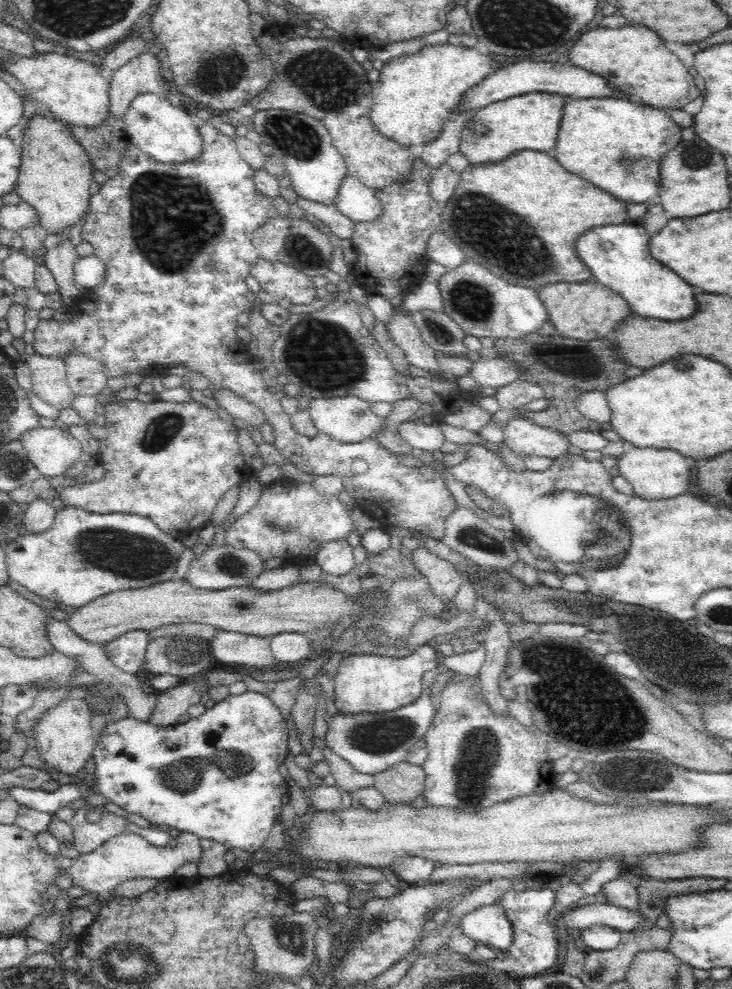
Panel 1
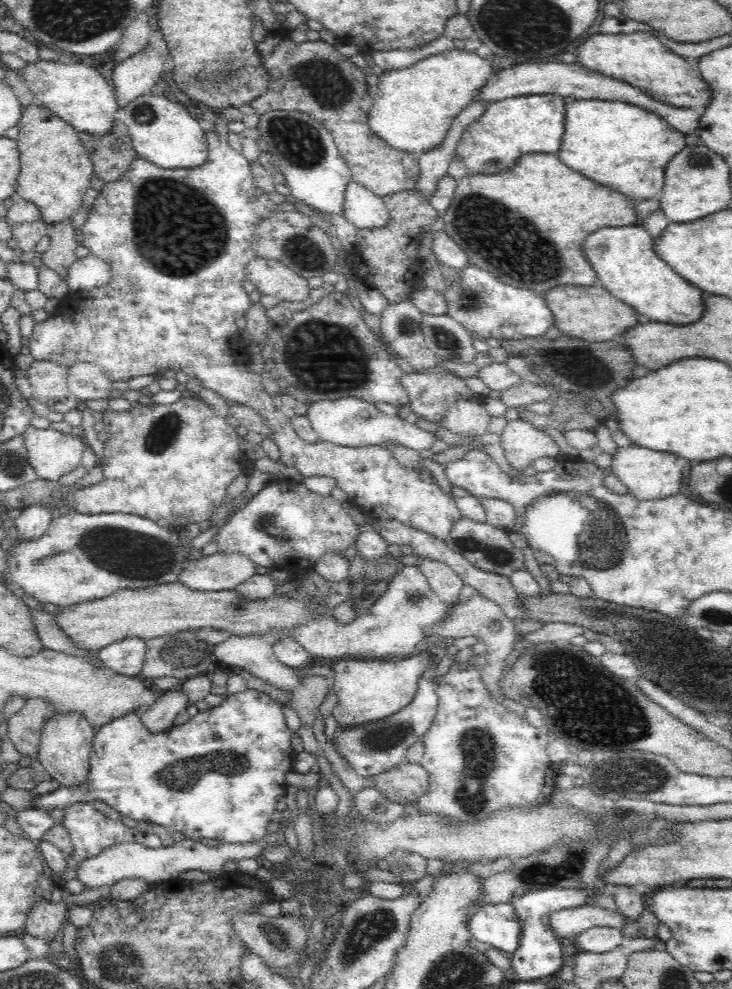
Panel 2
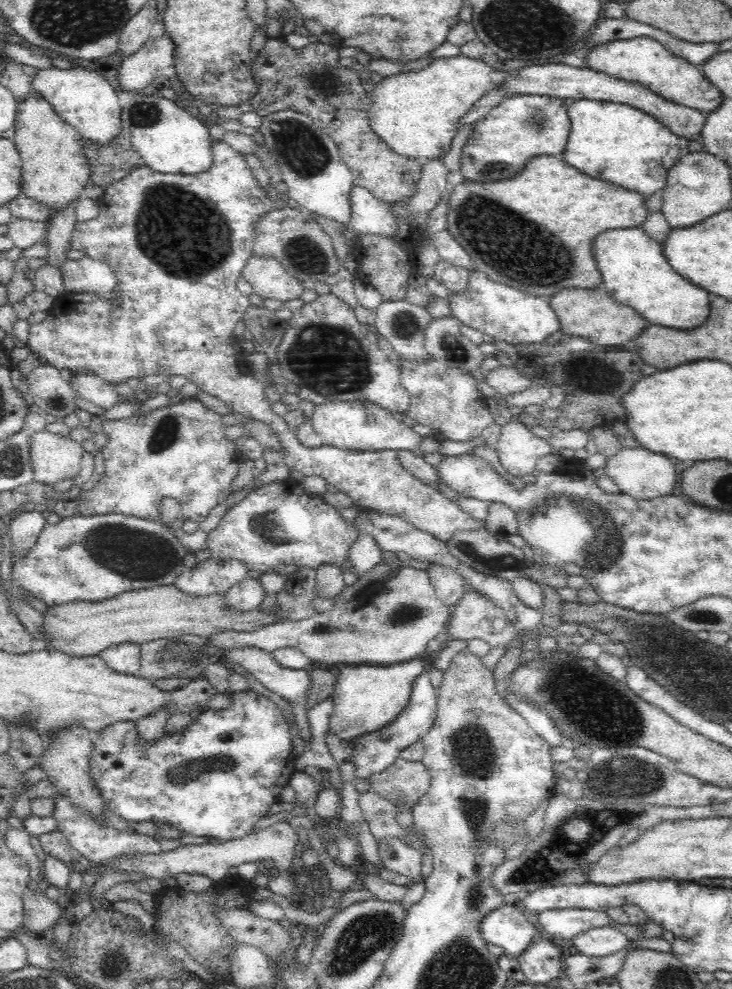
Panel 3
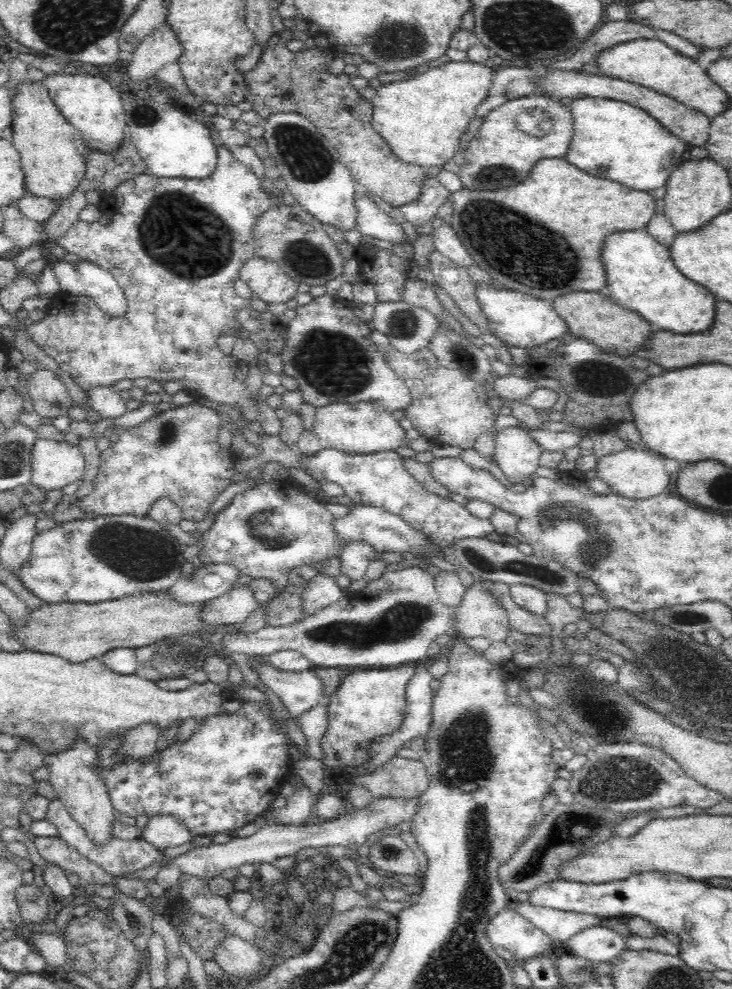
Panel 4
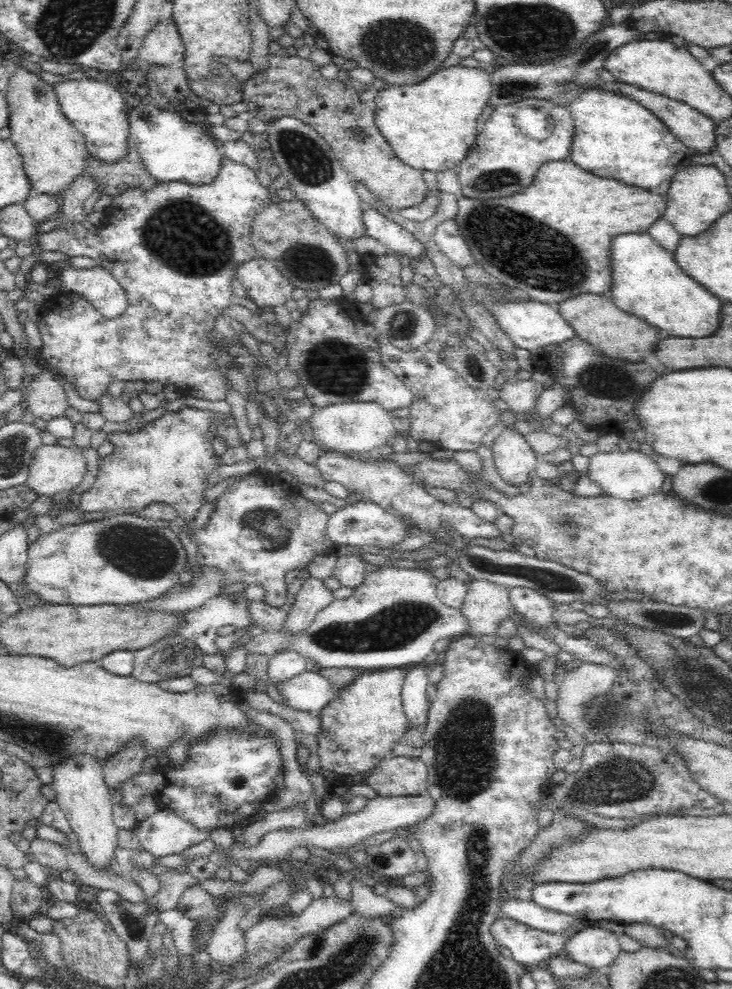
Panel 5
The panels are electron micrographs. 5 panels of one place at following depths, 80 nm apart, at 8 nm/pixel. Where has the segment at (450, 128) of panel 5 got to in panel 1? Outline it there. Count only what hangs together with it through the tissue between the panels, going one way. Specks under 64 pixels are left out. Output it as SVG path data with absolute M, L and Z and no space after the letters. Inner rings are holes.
M449 41L430 44L415 53L393 57L385 62L380 70L380 87L373 92L370 118L378 132L390 140L406 147L422 146L440 134L448 120L448 114L458 106L460 98L468 88L482 82L495 67L494 64L490 64L490 55L480 53L474 46L450 44Z

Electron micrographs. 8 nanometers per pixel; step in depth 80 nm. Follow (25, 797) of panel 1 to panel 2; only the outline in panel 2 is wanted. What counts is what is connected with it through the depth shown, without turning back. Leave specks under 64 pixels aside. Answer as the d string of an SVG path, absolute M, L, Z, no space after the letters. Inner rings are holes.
M250 689L238 692L238 694L227 695L219 706L215 708L210 707L210 709L205 712L199 712L199 714L190 718L185 724L172 726L168 731L160 732L159 734L150 733L148 728L142 723L140 714L132 712L97 729L95 738L93 739L93 750L89 758L90 770L88 772L88 783L85 787L62 788L62 786L59 785L58 788L52 792L31 798L31 807L32 809L50 812L56 808L66 810L76 803L91 805L91 802L95 799L99 799L112 807L114 811L118 811L120 815L128 816L137 822L144 821L158 824L158 826L166 826L169 830L182 832L182 834L186 834L186 836L190 838L201 841L216 839L222 844L255 843L256 841L262 840L268 834L266 828L268 828L268 824L272 822L273 814L277 812L276 806L278 802L285 799L286 789L289 784L284 780L284 774L290 770L290 766L293 766L294 758L294 752L291 748L291 735L292 732L289 731L285 722L281 706L274 702L274 700L271 700L268 694Z

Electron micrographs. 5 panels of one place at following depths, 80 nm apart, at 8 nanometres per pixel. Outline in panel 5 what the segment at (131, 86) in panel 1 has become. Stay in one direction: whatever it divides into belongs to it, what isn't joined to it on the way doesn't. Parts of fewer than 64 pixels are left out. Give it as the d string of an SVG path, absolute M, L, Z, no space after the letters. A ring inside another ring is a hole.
M172 18L161 20L144 37L136 54L136 67L147 71L148 67L168 67L184 60L185 48Z

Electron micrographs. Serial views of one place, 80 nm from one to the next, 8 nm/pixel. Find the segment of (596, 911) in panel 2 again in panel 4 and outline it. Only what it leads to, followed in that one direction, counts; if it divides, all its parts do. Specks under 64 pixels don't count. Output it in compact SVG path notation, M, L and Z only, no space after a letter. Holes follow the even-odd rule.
M516 901L509 903L509 906L524 915L526 920L532 921L536 928L542 929L558 944L563 945L581 930L598 925L602 919L595 914L582 914L573 910L564 911L548 907L535 907L528 901L523 903Z

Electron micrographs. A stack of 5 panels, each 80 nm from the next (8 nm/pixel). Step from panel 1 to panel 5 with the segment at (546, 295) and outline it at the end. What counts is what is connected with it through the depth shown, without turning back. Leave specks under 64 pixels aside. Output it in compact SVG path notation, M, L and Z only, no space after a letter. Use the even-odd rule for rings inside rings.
M580 292L572 298L557 303L557 312L587 344L600 350L608 358L620 358L628 362L640 362L642 356L652 356L654 342L658 340L658 329L644 320L623 312L609 295Z

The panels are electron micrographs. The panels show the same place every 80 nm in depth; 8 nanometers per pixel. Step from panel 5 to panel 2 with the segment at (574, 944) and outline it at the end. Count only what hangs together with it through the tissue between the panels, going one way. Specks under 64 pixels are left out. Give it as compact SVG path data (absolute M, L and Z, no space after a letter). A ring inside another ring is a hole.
M594 926L581 932L573 940L581 952L607 952L622 943L623 932L607 926Z

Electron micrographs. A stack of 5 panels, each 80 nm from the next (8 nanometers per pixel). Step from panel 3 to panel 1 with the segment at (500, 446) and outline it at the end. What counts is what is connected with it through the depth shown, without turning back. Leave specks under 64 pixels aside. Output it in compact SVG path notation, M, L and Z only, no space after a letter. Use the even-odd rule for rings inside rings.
M513 416L504 425L504 442L520 456L556 458L570 452L571 442L559 430L538 426L524 416Z

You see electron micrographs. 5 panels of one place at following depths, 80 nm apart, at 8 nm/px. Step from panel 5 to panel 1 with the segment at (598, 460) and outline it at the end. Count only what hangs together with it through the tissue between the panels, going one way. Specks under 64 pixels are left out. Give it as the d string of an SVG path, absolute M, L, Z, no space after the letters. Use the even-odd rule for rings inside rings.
M629 446L620 456L616 470L630 482L636 495L656 502L658 499L674 498L688 492L692 472L687 459L681 452L670 448Z

